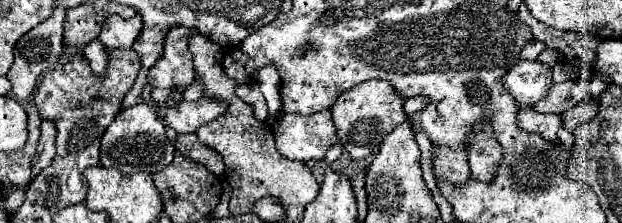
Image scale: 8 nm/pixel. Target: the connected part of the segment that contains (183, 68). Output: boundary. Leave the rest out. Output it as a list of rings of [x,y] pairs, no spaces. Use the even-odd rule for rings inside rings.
[[[174,26],[166,36],[162,60],[152,66],[148,74],[148,84],[152,88],[172,90],[174,100],[182,94],[182,88],[194,82],[192,54],[188,50],[188,40],[192,34],[196,34],[196,30],[186,26]]]

